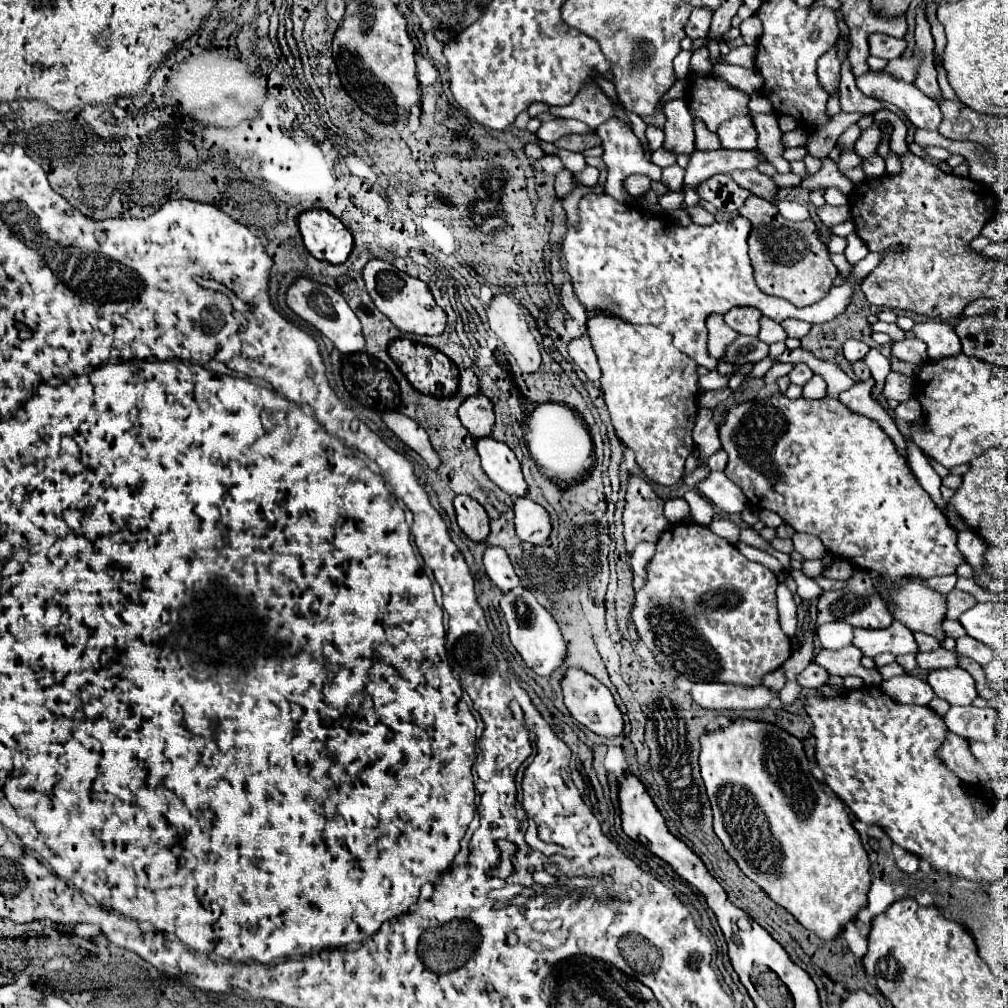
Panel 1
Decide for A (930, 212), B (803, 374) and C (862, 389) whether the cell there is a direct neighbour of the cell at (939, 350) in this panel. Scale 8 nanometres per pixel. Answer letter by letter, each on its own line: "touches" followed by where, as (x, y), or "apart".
A: touches (937, 319)
B: apart
C: apart

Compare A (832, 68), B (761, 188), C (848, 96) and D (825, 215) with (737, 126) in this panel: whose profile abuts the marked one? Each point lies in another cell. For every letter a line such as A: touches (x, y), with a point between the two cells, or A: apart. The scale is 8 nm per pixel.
A: apart
B: apart
C: apart
D: apart

